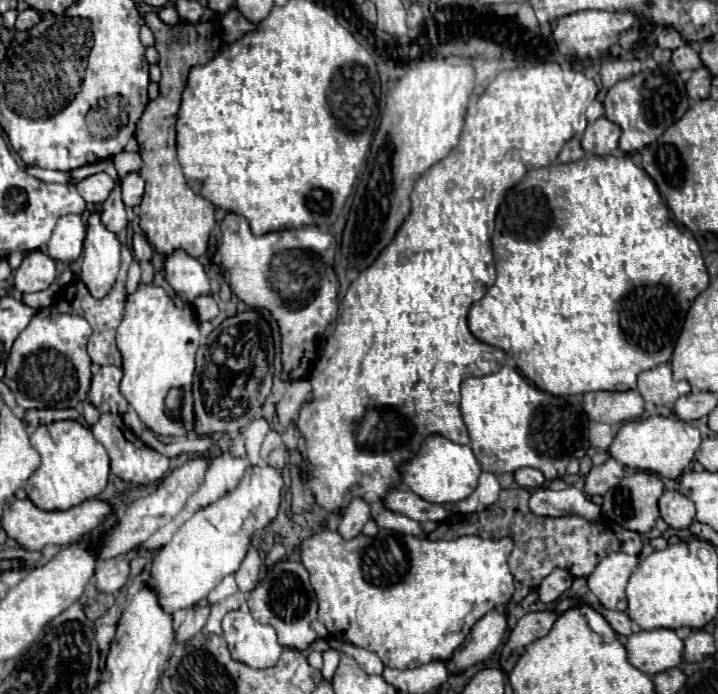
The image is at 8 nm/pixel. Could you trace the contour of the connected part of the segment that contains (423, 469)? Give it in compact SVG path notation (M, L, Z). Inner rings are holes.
M431 434L421 444L419 454L415 454L401 468L401 472L403 472L403 484L409 486L419 498L435 504L457 504L459 500L471 496L471 492L477 488L481 466L469 446L461 446L439 434Z

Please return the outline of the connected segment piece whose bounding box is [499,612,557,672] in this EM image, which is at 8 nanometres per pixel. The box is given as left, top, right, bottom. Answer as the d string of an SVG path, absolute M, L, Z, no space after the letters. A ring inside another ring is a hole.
M529 612L525 614L517 626L511 630L509 640L505 642L503 650L501 650L501 668L505 672L511 672L515 662L519 660L519 656L525 652L525 646L547 636L553 622L557 620L557 616L553 612Z

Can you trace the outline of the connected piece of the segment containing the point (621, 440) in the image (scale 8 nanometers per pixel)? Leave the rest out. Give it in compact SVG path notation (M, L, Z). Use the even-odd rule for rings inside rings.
M649 416L635 422L625 422L619 428L613 444L609 446L609 454L619 464L631 470L653 472L661 478L677 478L693 462L699 444L701 444L701 434L695 426L681 422L677 418Z

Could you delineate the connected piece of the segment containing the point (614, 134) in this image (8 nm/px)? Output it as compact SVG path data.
M599 118L597 122L587 126L583 140L581 140L581 146L587 154L607 156L613 150L617 150L619 136L621 136L621 128L617 124L609 122L607 118Z

